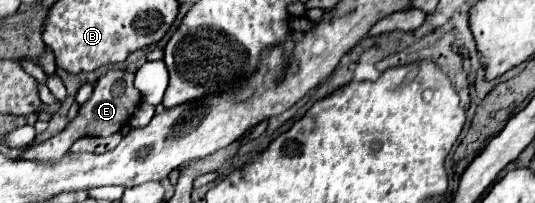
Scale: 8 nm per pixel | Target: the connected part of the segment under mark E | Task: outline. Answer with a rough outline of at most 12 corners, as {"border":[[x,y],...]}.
{"border":[[110,70],[54,138],[30,144],[18,160],[60,160],[84,138],[110,136],[142,94],[134,72]]}

